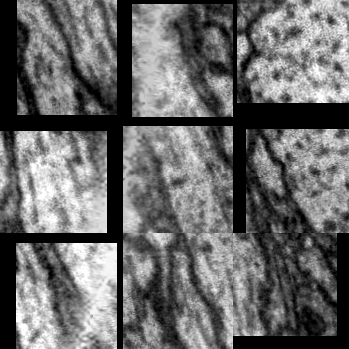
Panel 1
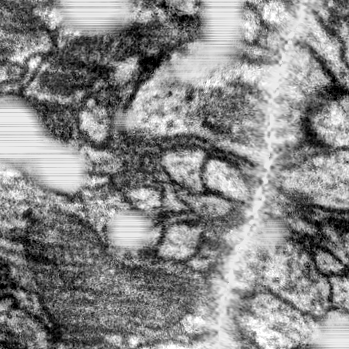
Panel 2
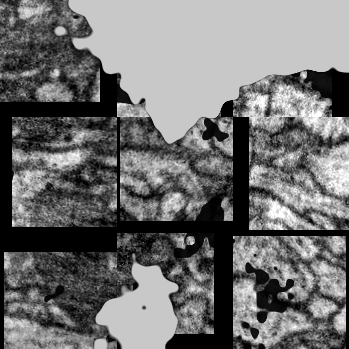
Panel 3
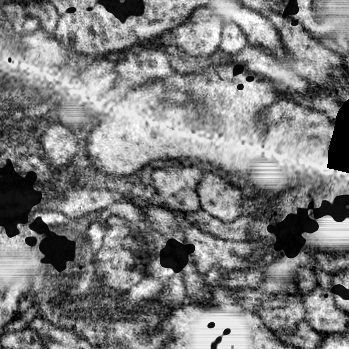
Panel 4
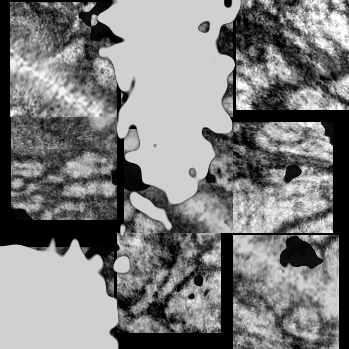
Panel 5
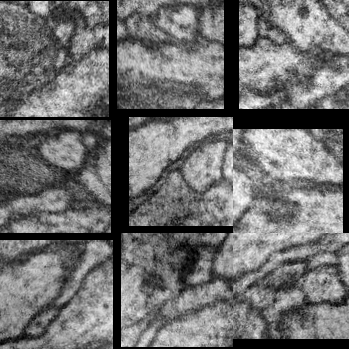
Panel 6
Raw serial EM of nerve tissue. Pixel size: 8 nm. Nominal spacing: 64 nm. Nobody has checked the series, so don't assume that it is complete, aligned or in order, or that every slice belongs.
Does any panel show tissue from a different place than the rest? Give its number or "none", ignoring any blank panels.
1

